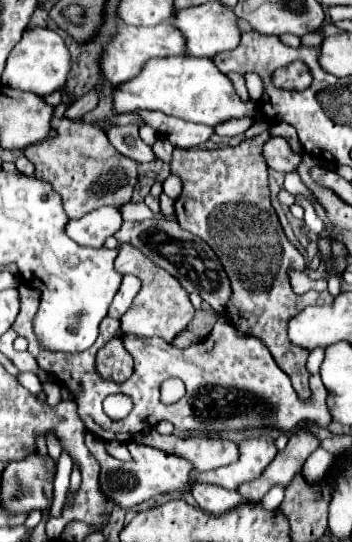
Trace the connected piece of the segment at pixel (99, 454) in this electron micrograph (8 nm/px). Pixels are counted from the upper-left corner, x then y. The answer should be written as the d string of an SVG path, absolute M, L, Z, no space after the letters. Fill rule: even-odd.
M87 433L85 435L85 445L91 451L91 455L95 455L95 459L99 459L103 471L101 471L101 487L107 493L107 497L111 499L111 503L121 505L123 509L135 507L155 495L161 493L171 493L171 491L179 491L185 485L189 485L189 473L191 473L191 463L175 457L175 455L167 455L155 447L147 447L147 445L139 445L139 443L129 443L129 451L133 455L131 463L121 463L117 459L113 459L99 437Z

